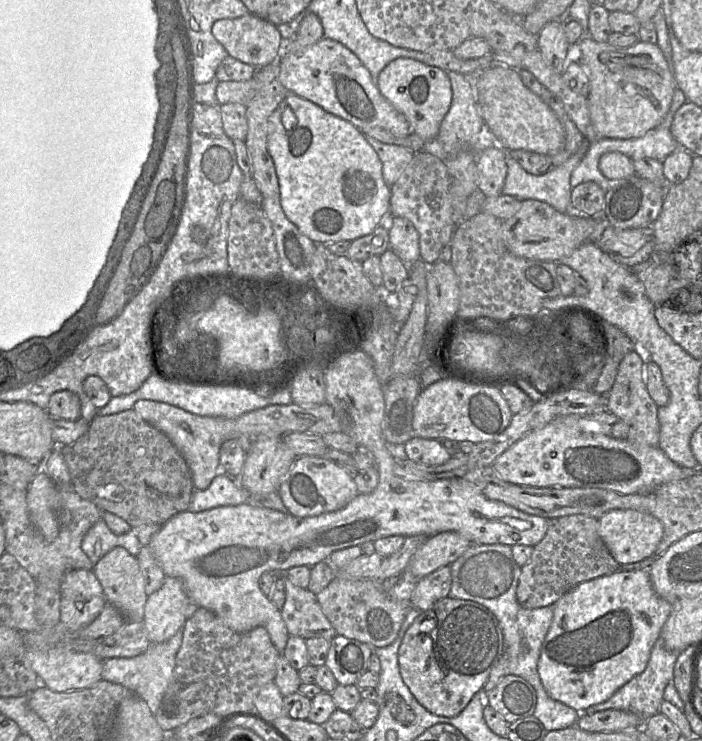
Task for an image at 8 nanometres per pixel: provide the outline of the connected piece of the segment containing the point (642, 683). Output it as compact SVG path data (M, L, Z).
M659 637L652 648L648 664L643 672L634 676L619 688L608 700L590 706L580 714L591 715L600 711L617 709L635 713L642 718L642 720L647 720L659 712L660 705L664 700L663 695L665 687L671 683L673 679L673 671L677 657L678 652L668 649L663 638Z

